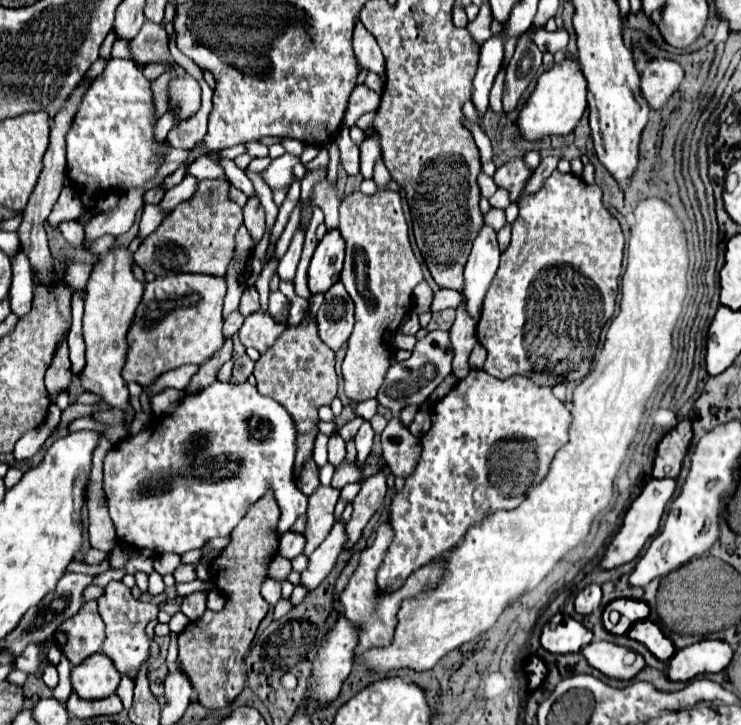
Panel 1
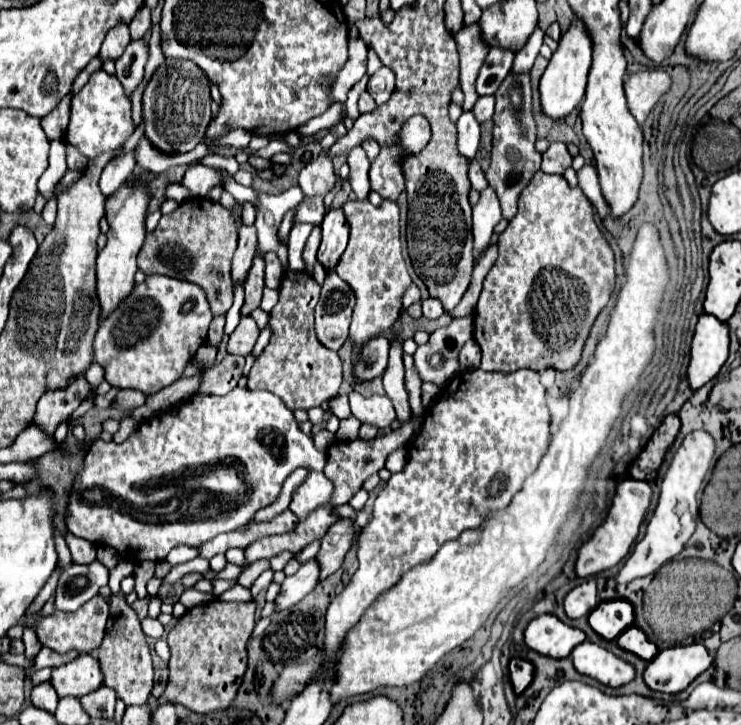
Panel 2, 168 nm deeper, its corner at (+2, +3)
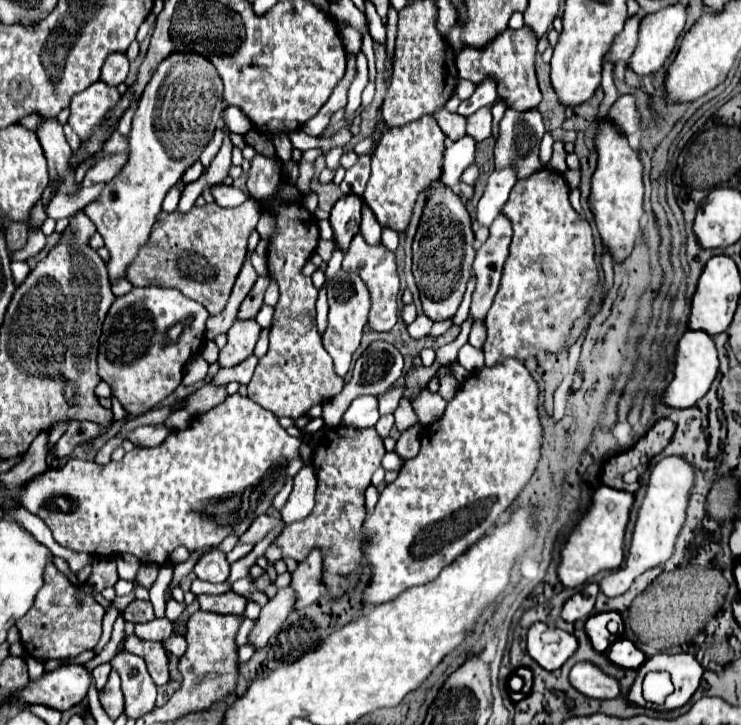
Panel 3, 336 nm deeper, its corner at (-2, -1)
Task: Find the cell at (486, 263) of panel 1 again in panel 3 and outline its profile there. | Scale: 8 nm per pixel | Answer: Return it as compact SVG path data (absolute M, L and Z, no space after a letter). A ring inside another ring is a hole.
M501 169L501 171L491 173L485 193L477 205L477 223L479 225L489 227L501 215L503 205L509 199L509 191L513 189L515 183L517 183L515 171L511 171L511 169Z

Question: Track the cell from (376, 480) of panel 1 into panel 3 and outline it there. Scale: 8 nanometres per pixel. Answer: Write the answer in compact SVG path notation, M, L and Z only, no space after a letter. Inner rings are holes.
M313 549L309 557L299 563L299 567L293 571L293 581L291 587L297 593L297 607L307 607L319 599L323 593L323 553L321 549Z

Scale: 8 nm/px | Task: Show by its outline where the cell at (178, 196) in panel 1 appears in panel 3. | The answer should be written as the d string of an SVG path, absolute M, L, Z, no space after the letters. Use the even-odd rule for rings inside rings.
M221 183L211 186L211 193L217 205L221 207L235 207L245 201L247 195L232 185L226 186Z

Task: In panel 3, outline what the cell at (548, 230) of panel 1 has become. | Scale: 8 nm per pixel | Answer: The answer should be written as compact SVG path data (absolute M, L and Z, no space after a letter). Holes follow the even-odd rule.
M541 169L529 179L517 181L511 189L507 205L503 207L503 215L507 215L513 223L513 241L503 267L499 291L495 295L491 311L485 317L487 339L483 345L483 353L487 367L503 363L509 357L525 361L529 357L537 357L537 353L557 355L565 351L573 323L587 313L599 287L599 269L595 263L591 225L571 207L567 181L561 175L555 175L557 173L549 169Z

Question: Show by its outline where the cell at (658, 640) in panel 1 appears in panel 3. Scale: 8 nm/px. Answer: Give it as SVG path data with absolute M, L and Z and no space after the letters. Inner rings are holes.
M627 637L617 639L617 641L609 647L607 657L609 657L611 663L615 663L615 665L619 665L619 667L627 667L627 669L637 669L637 667L641 667L641 665L645 663L645 659L647 659L645 653L639 651L639 649L635 647L635 643L629 641Z

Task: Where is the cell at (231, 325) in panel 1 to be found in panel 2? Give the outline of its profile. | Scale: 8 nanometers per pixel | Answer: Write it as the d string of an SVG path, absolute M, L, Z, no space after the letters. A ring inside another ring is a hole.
M199 197L183 201L171 215L163 215L155 231L147 233L147 239L139 251L137 267L145 275L167 275L197 283L205 289L213 315L225 315L233 303L231 285L231 257L237 249L237 215L241 207L229 211L219 203Z

